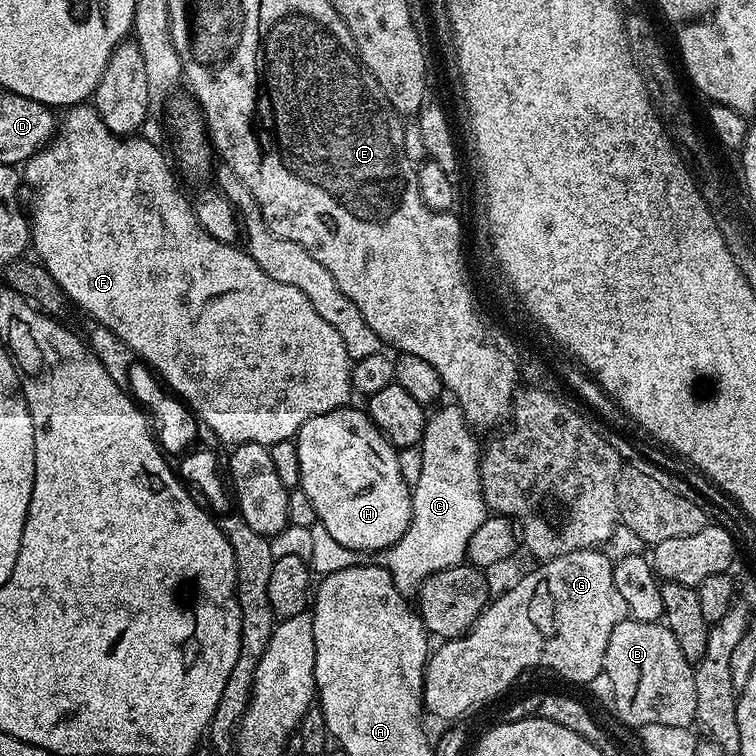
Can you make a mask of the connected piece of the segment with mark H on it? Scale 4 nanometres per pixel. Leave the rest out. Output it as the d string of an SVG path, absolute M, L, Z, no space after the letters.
M345 406L338 410L330 410L326 414L318 414L314 418L310 418L310 422L306 422L296 433L294 439L298 450L299 487L306 494L306 498L310 498L310 502L316 511L317 521L321 525L324 523L324 528L328 531L328 536L334 543L341 544L344 548L353 548L356 552L373 552L373 554L376 554L381 550L391 548L398 542L398 538L402 538L402 534L406 534L408 523L412 521L412 490L402 478L402 472L398 470L398 450L396 447L381 434L378 426L371 420L363 407L352 407Z

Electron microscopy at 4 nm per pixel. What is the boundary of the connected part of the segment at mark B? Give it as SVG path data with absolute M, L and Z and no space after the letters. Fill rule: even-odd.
M631 618L618 622L614 626L614 634L606 642L604 651L603 679L608 679L612 687L612 700L616 703L616 712L624 724L633 724L641 730L652 723L661 726L674 726L691 729L697 723L696 707L698 694L694 690L694 664L682 654L682 646L678 646L678 638L663 622L642 622Z

